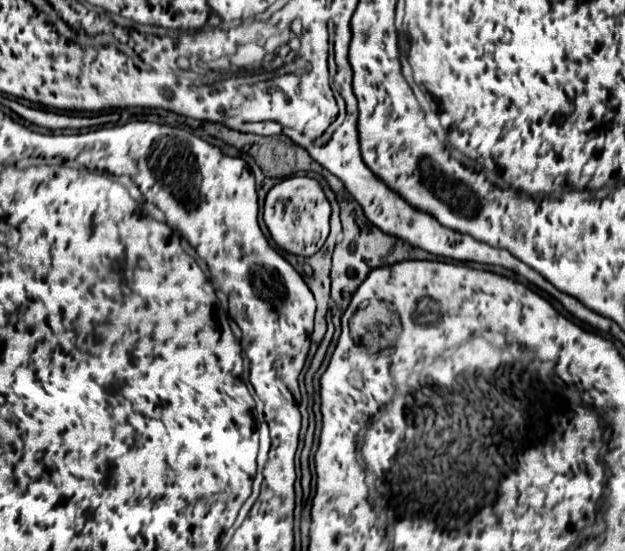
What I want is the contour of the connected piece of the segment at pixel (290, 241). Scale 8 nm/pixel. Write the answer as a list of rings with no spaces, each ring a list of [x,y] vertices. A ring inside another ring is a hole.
[[[309,176],[285,178],[279,184],[275,184],[265,198],[263,220],[269,228],[271,238],[275,240],[277,246],[295,256],[313,256],[315,252],[321,250],[329,234],[329,216],[331,216],[329,200],[325,198],[317,180]]]

